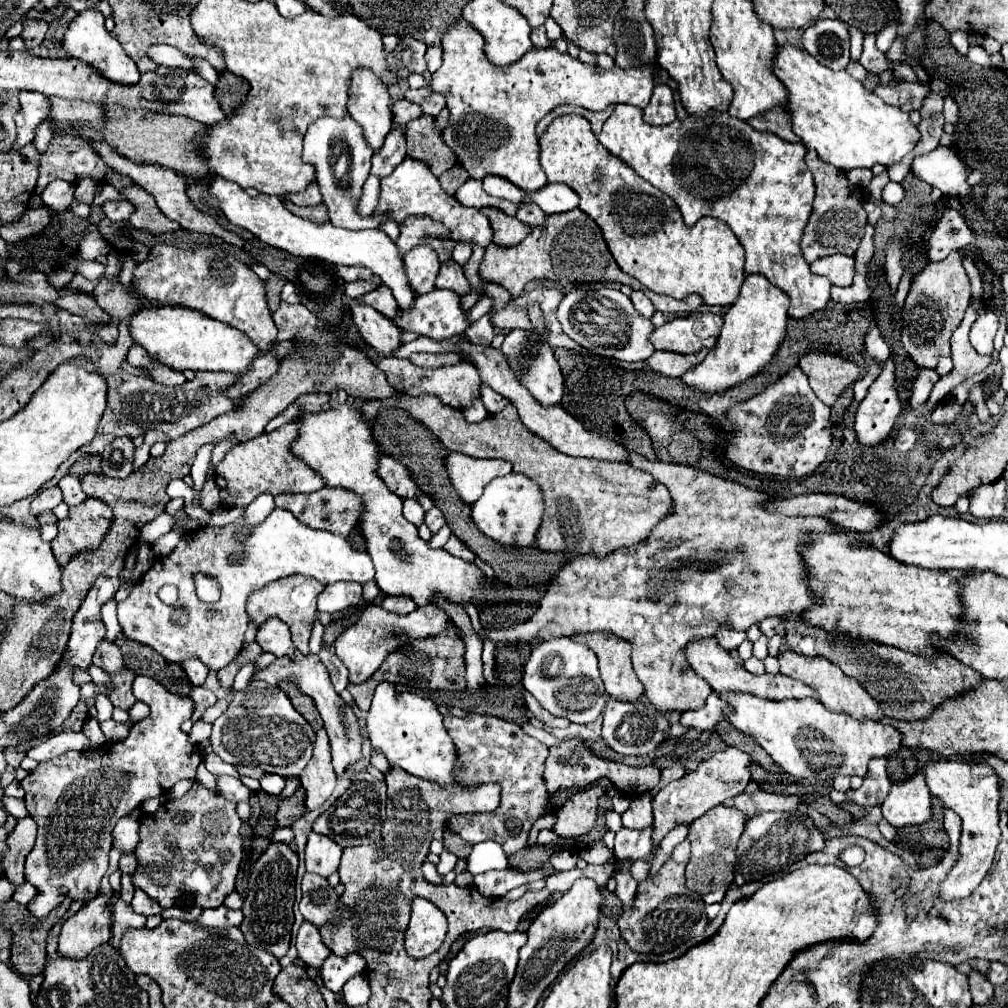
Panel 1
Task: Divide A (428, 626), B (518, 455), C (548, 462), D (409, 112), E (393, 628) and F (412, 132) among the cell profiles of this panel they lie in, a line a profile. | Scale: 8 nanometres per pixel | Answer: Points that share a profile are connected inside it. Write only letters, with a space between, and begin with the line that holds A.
A E
B C
D
F

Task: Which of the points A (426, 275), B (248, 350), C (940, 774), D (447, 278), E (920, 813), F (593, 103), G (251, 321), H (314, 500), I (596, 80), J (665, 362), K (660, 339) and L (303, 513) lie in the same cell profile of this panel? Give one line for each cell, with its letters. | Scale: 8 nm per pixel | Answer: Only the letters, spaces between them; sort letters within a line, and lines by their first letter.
A
B
C
D
E
F I
G
H L
J
K

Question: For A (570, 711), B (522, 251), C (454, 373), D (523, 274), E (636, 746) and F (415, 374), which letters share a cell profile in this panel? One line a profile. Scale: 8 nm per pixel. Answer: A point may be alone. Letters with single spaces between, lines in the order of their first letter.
A
B D
C F
E

